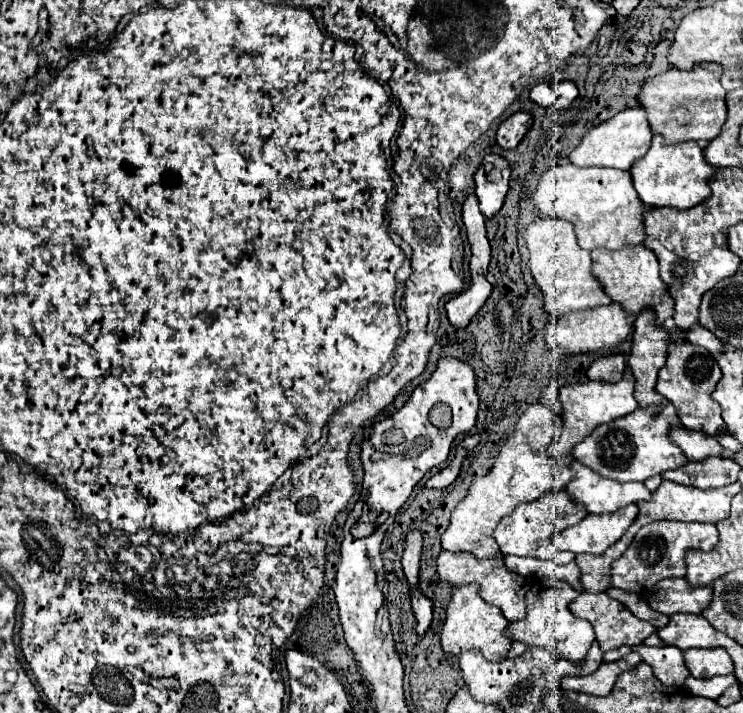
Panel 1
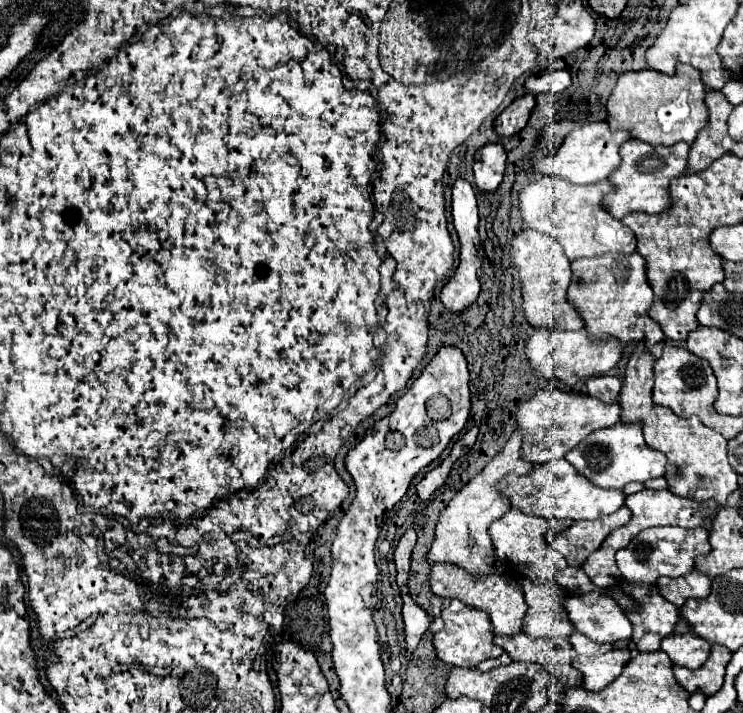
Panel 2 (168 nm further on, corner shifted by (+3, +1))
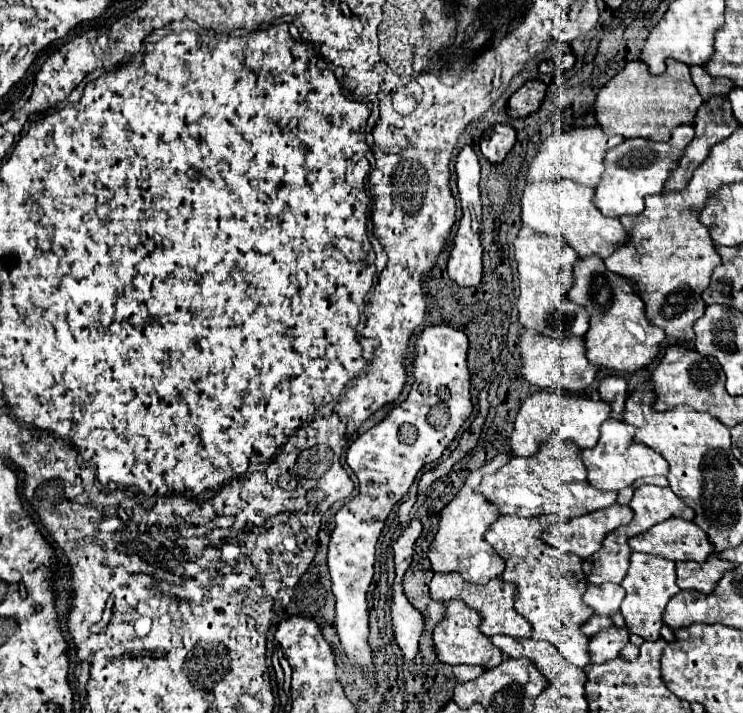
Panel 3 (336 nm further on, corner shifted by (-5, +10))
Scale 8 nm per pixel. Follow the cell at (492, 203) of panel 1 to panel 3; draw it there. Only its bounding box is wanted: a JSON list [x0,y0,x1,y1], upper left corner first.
[480,124,516,164]

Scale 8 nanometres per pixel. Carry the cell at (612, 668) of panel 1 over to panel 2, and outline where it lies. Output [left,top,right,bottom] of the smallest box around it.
[572,649,630,691]

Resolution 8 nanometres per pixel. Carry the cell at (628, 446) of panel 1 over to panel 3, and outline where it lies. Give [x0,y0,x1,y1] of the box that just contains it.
[580,418,668,492]

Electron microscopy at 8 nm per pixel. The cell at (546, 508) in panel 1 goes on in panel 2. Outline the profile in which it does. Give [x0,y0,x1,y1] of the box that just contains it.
[488,509,574,639]

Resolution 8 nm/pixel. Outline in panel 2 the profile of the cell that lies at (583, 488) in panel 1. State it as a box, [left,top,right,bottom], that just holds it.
[496,459,626,519]

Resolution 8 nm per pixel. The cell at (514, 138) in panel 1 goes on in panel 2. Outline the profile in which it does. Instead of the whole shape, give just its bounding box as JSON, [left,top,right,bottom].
[494,95,536,137]

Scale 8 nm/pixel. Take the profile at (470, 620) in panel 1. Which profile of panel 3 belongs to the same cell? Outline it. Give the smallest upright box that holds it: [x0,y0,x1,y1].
[434,600,502,668]

